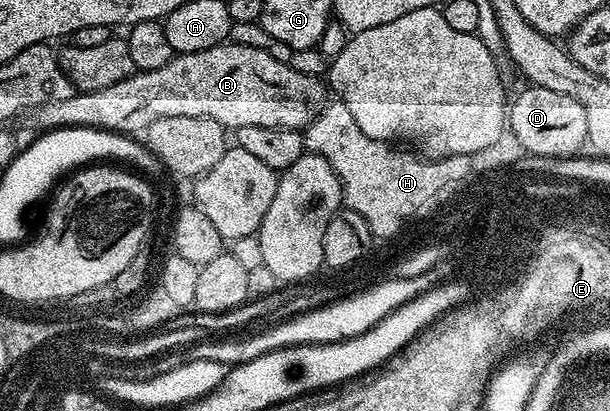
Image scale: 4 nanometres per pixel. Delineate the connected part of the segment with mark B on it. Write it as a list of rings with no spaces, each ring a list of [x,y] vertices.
[[[226,42],[219,46],[211,46],[211,50],[199,50],[195,54],[183,52],[174,55],[173,59],[167,62],[167,66],[159,66],[159,70],[147,70],[146,72],[134,71],[132,76],[123,78],[123,82],[115,82],[115,86],[107,86],[103,90],[95,90],[94,92],[77,92],[71,98],[65,98],[59,102],[40,104],[39,107],[32,109],[28,113],[27,119],[35,127],[41,128],[37,130],[52,130],[54,128],[100,128],[104,131],[116,132],[118,134],[137,134],[133,132],[139,132],[141,134],[153,122],[158,122],[161,118],[183,118],[184,116],[187,118],[209,117],[221,124],[225,130],[236,130],[243,126],[271,126],[272,128],[295,128],[304,130],[309,127],[311,122],[315,122],[315,118],[324,110],[327,103],[325,92],[327,93],[326,85],[318,77],[299,74],[299,70],[295,70],[290,64],[275,62],[275,58],[271,58],[271,54],[267,54],[267,50],[255,50],[255,46],[239,46],[232,42]]]

